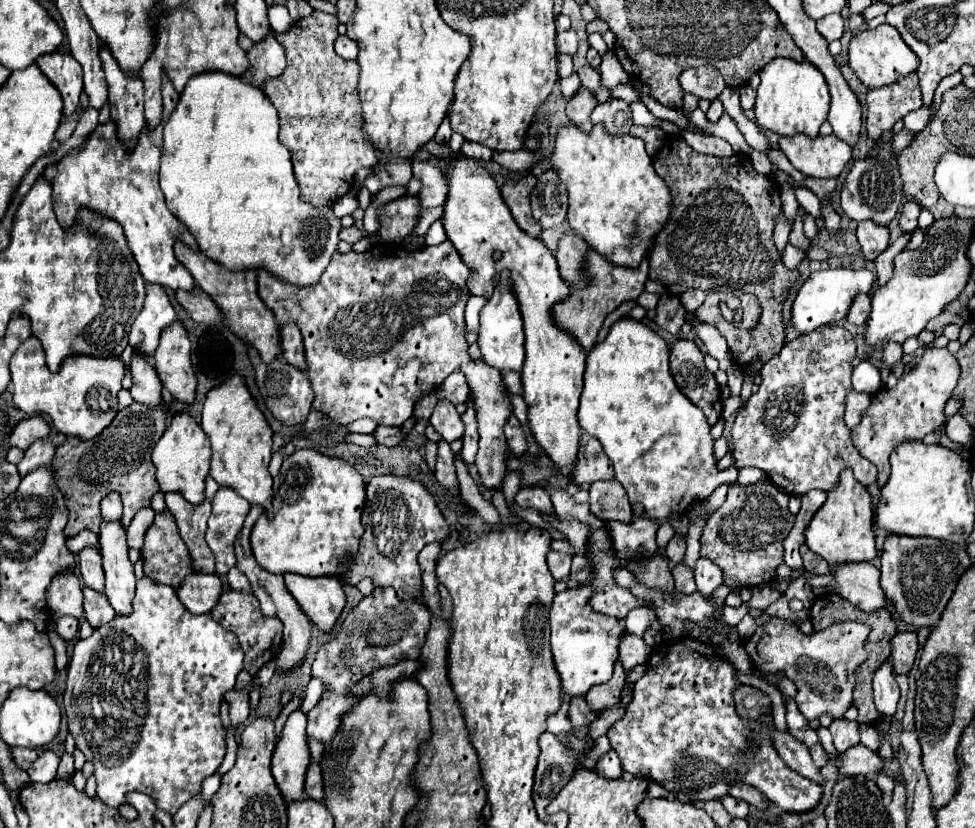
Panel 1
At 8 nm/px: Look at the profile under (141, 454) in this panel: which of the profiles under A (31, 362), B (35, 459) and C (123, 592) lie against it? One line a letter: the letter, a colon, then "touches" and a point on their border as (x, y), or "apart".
A: touches (98, 434)
B: touches (52, 458)
C: touches (99, 527)

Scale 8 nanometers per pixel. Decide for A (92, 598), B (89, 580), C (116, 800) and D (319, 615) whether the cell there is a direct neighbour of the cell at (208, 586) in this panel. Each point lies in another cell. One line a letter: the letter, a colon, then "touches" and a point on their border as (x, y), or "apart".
A: apart
B: apart
C: touches (185, 606)
D: apart

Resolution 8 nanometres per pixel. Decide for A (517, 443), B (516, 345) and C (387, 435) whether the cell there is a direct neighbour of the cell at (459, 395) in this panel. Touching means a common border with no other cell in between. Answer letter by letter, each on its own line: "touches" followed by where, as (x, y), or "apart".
A: apart
B: apart
C: apart

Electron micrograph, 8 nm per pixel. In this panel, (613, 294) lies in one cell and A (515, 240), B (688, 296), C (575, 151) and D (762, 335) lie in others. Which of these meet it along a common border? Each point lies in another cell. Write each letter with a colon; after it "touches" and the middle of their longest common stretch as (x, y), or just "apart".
A: touches (564, 328)
B: apart
C: touches (613, 262)
D: touches (648, 267)

